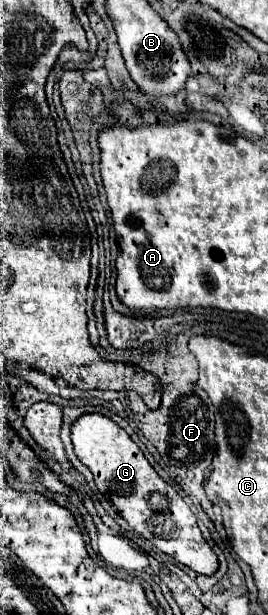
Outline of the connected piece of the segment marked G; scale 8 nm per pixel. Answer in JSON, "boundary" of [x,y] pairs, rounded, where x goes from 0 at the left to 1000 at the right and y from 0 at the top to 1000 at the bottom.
{"boundary":[[[310,673],[265,693],[265,719],[302,754],[347,767],[369,800],[422,816],[437,836],[474,846],[511,868],[563,878],[601,898],[646,904],[720,930],[765,937],[802,933],[817,914],[802,898],[750,872],[735,842],[690,813],[571,764],[519,725],[451,693],[384,673]]]}

